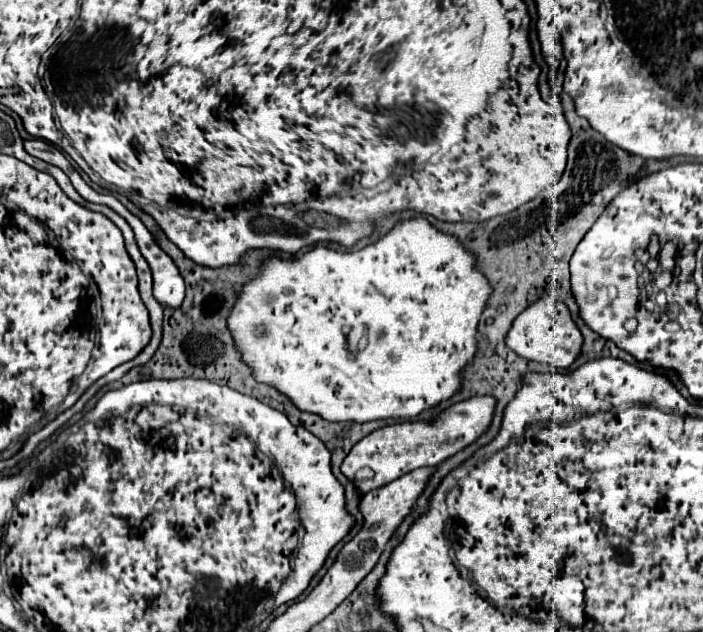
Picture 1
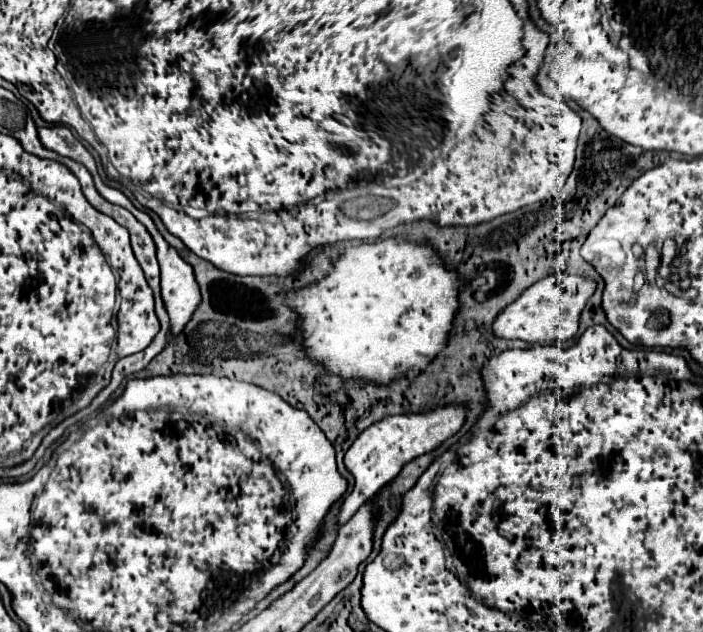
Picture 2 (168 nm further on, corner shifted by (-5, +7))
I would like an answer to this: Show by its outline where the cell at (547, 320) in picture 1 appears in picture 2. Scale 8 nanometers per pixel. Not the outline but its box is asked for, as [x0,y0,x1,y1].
[493,271,597,343]

